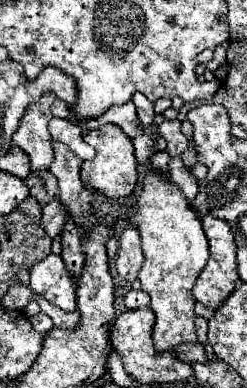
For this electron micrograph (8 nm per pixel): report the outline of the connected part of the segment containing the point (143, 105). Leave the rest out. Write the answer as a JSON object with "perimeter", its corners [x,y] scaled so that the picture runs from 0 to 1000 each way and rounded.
{"perimeter":[[[551,240],[551,245],[534,250],[534,265],[551,271],[551,296],[559,296],[567,317],[575,317],[583,327],[615,322],[615,312],[623,312],[623,265],[599,260],[575,240]]]}

